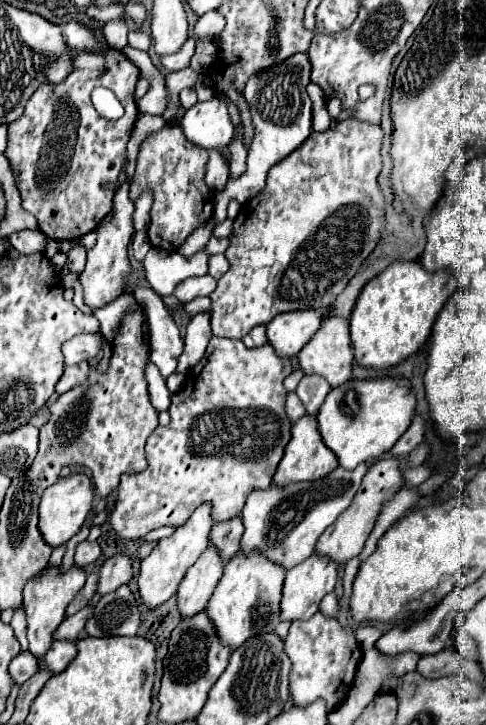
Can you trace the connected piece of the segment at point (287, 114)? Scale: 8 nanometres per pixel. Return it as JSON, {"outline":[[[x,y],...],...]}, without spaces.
{"outline":[[[295,53],[283,63],[257,71],[245,83],[243,97],[251,111],[253,139],[247,149],[247,169],[239,177],[227,181],[225,189],[217,191],[214,198],[213,221],[215,225],[227,219],[227,205],[231,199],[249,201],[253,195],[263,191],[265,177],[271,165],[295,151],[311,135],[311,99],[305,91],[311,77],[311,63],[307,53]]]}

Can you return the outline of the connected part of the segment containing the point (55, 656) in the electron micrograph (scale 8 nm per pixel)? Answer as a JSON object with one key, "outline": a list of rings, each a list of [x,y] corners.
{"outline":[[[53,641],[47,655],[39,661],[41,667],[49,667],[53,673],[61,673],[77,655],[77,643],[75,641]]]}

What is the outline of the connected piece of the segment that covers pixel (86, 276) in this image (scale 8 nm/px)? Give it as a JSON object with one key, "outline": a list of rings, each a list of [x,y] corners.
{"outline":[[[127,177],[119,185],[119,189],[115,191],[111,221],[103,221],[97,227],[97,241],[95,241],[93,249],[87,251],[87,265],[85,265],[83,273],[79,275],[79,283],[83,287],[83,297],[85,297],[85,303],[89,307],[105,307],[111,301],[115,301],[119,295],[123,295],[127,291],[127,287],[129,287],[129,279],[133,275],[133,269],[131,269],[127,249],[129,249],[131,235],[135,231],[135,225],[133,225],[135,207],[133,207],[131,195],[129,195],[131,183],[133,183],[133,179]]]}

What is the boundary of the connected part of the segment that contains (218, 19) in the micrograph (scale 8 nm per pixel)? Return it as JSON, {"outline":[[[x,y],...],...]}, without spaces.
{"outline":[[[209,11],[199,17],[199,21],[195,25],[195,37],[205,37],[205,35],[217,37],[217,35],[221,35],[223,27],[225,27],[225,17],[219,15],[217,11]]]}

